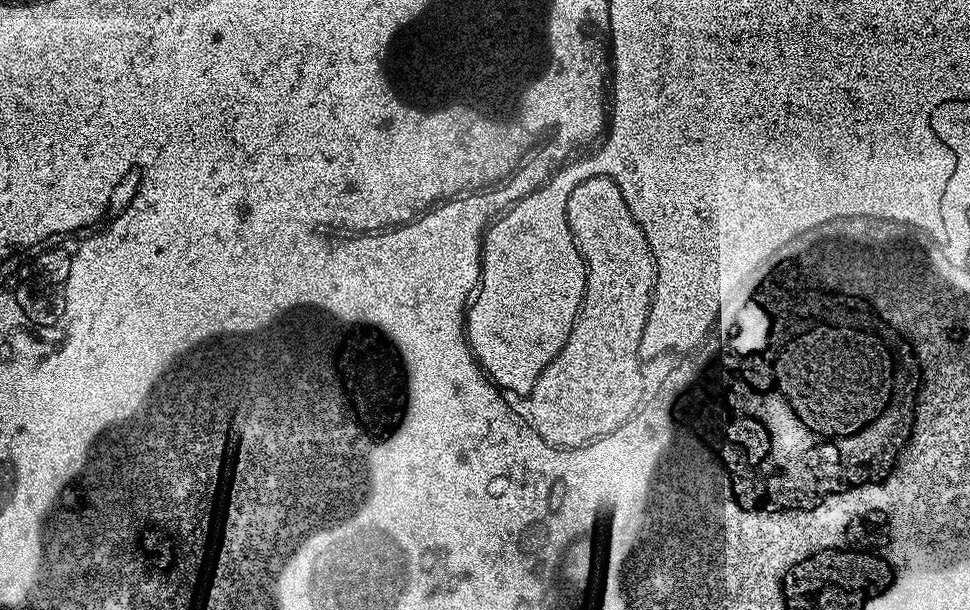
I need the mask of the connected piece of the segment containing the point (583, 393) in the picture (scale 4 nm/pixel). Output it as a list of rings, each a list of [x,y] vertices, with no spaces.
[[[588,178],[571,191],[567,199],[567,225],[577,252],[584,257],[584,271],[588,273],[584,283],[584,301],[580,303],[580,312],[566,338],[566,346],[562,346],[554,362],[542,370],[538,382],[534,382],[534,390],[526,397],[526,420],[547,444],[571,450],[583,448],[618,430],[636,415],[641,406],[639,399],[644,386],[636,362],[636,345],[641,341],[645,308],[650,305],[648,293],[656,288],[656,263],[646,242],[646,234],[642,234],[642,228],[626,206],[617,183],[610,178]]]

